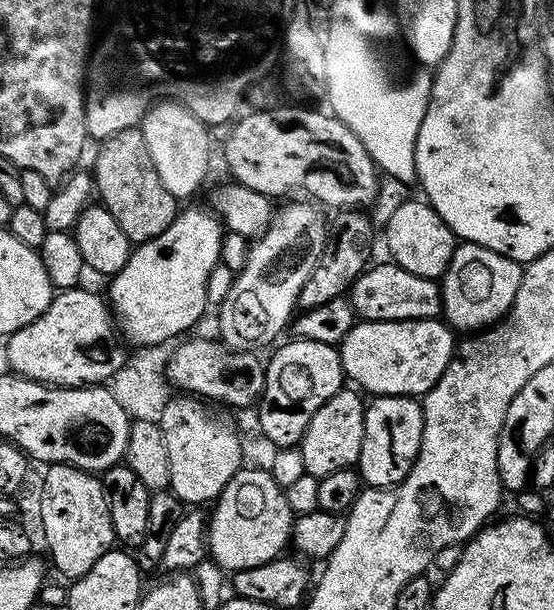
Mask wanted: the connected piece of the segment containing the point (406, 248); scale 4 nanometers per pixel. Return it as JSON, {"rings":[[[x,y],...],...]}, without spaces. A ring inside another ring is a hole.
{"rings":[[[426,200],[403,201],[387,217],[387,226],[383,229],[383,241],[387,244],[387,253],[394,264],[418,277],[442,278],[451,261],[457,244],[457,238],[451,228],[437,215],[433,206]]]}

